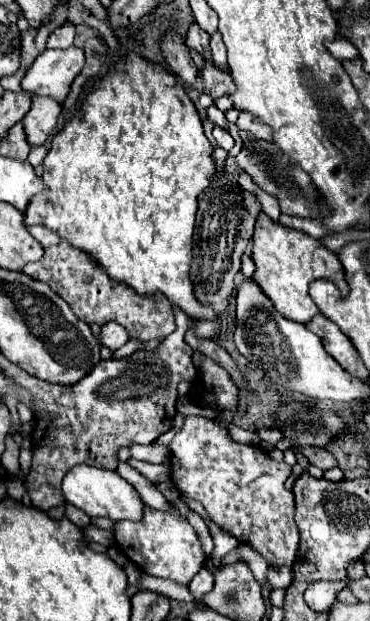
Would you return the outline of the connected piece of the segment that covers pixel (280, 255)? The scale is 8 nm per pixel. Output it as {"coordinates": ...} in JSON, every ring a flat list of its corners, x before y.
{"coordinates":[[259,214,253,234,253,262,255,262,255,274,253,280,261,286,261,290,271,298,277,312,281,312,287,320,307,324,313,320,313,316,319,314,319,308,309,296,309,284,315,280,331,280,335,286,339,286,341,296,345,298,349,294,349,286,345,280,345,270,333,252,323,248,319,240,293,230,285,228,279,222,273,222,267,214]]}

